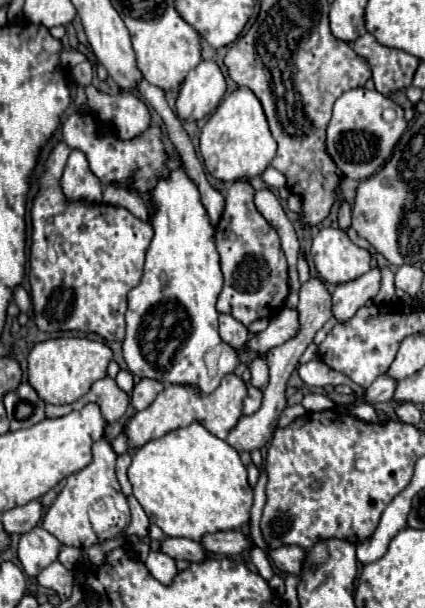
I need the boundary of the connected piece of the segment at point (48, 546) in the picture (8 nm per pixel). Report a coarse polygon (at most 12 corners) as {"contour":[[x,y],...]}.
{"contour":[[42,526],[22,534],[28,576],[56,562],[62,542]]}

